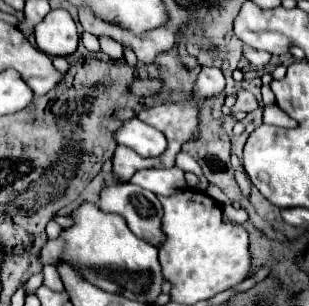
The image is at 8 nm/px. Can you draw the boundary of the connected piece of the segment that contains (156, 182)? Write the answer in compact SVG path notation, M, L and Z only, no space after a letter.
M178 166L172 168L150 168L150 170L140 170L130 178L132 184L138 184L140 188L146 188L154 192L156 196L172 196L178 190L186 190L188 184L184 180L184 172Z

